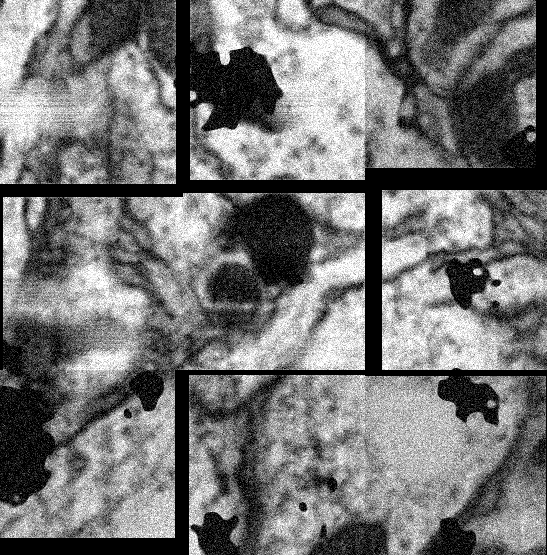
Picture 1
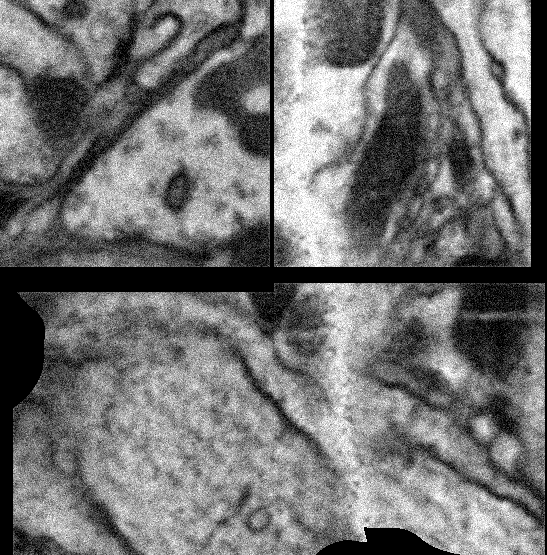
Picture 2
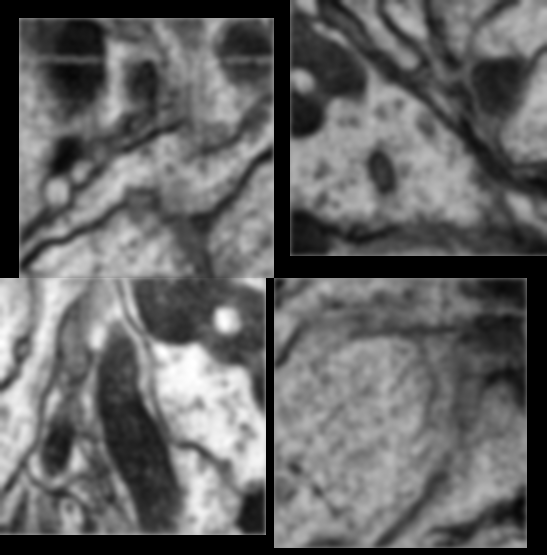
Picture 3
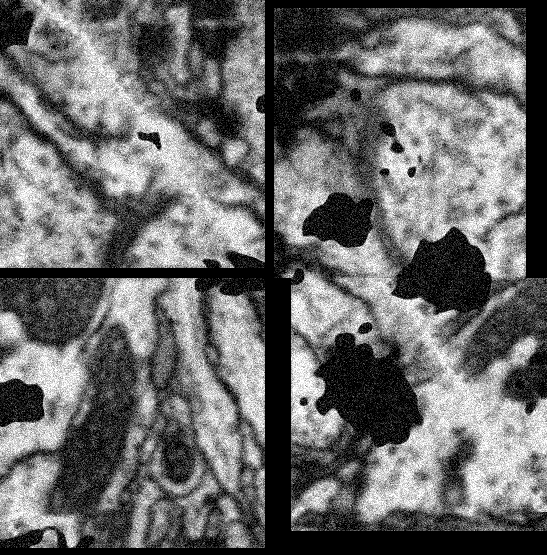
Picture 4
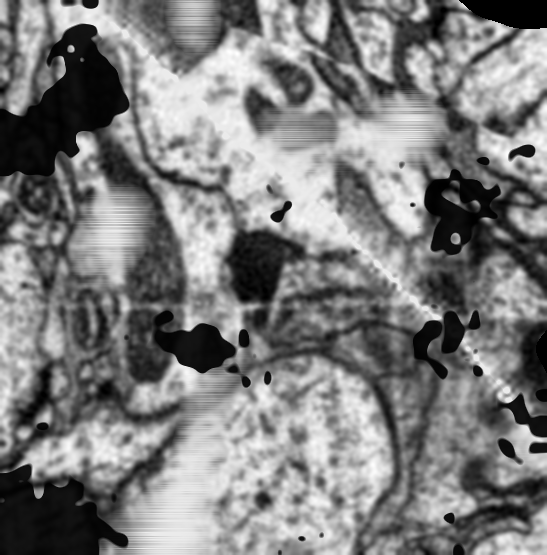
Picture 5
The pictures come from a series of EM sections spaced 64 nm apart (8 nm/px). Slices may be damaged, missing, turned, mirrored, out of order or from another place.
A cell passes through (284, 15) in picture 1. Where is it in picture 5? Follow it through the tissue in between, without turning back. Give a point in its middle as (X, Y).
(318, 14)

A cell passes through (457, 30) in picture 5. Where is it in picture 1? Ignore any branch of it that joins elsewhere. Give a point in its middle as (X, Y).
(448, 24)

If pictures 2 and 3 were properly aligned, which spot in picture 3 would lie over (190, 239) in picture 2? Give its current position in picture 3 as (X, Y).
(368, 219)

